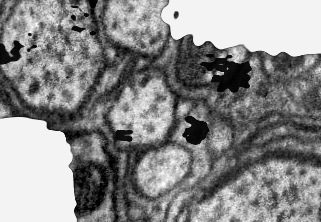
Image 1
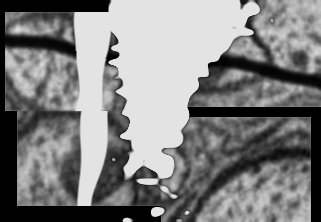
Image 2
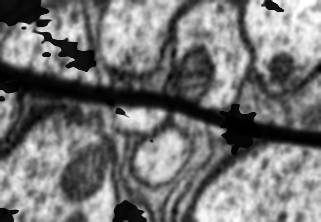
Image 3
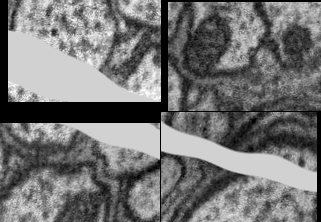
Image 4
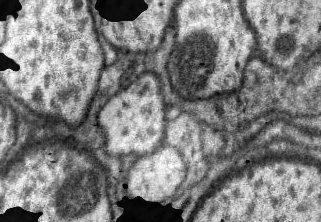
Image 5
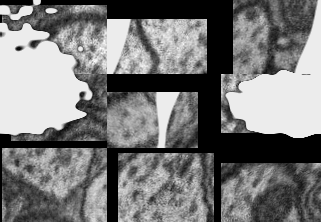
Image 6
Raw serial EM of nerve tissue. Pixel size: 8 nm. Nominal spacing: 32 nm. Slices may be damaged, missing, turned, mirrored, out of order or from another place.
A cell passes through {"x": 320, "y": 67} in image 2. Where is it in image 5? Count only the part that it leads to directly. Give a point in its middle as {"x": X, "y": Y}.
{"x": 293, "y": 2}

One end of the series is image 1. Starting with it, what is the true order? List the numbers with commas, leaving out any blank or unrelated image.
1, 4, 3, 5, 2, 6

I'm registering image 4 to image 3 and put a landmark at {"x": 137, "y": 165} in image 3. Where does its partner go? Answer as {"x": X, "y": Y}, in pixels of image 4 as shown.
{"x": 129, "y": 206}

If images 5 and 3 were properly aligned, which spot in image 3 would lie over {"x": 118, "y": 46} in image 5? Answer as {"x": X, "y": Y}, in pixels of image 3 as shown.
{"x": 114, "y": 69}

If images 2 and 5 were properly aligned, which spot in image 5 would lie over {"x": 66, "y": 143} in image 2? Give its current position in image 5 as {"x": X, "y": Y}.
{"x": 58, "y": 173}

